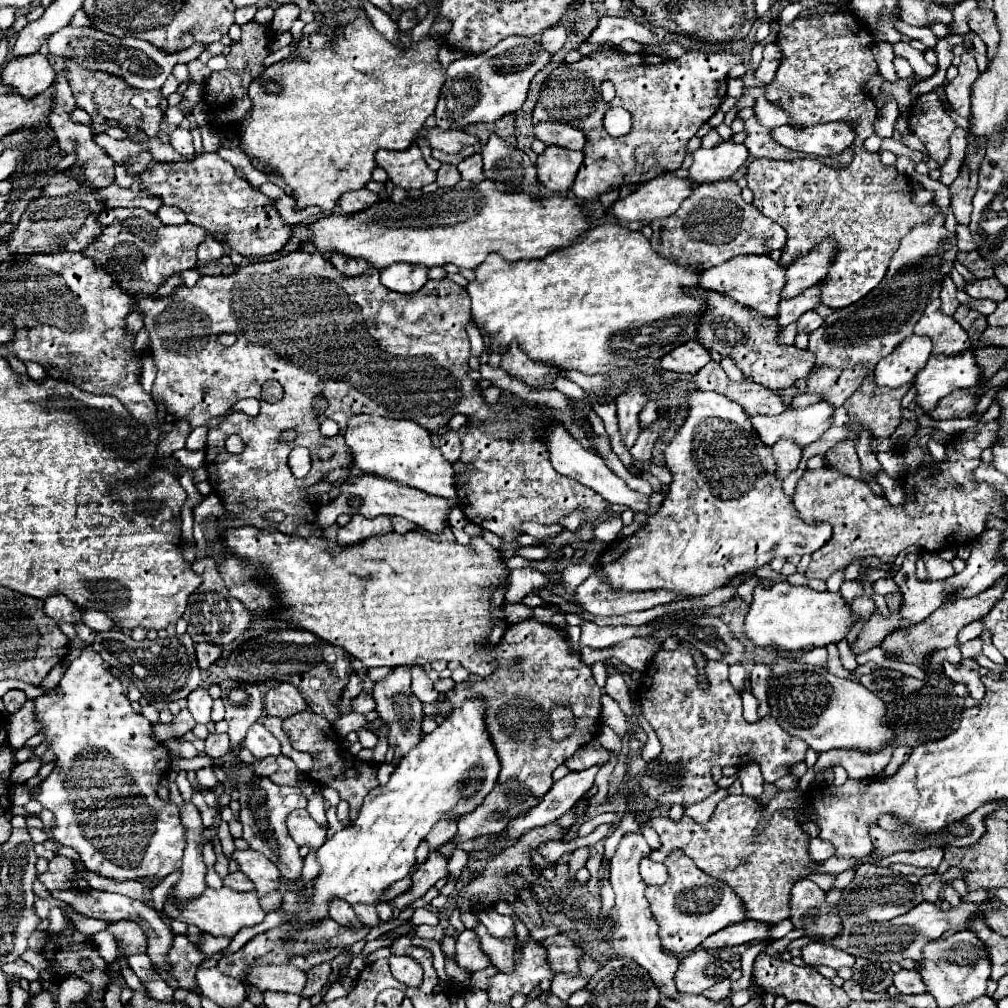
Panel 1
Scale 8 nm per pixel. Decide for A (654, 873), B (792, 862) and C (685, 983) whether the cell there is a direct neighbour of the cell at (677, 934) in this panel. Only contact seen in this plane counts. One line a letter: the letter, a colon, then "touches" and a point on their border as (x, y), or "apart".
A: touches (666, 879)
B: touches (712, 876)
C: touches (690, 951)

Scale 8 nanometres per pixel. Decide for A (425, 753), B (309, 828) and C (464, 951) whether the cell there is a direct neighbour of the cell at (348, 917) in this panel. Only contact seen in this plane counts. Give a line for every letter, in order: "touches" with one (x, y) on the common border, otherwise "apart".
A: touches (337, 898)
B: apart
C: apart

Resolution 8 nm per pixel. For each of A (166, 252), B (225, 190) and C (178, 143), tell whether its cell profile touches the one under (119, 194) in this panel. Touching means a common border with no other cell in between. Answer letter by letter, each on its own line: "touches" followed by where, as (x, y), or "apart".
A: touches (133, 207)
B: touches (152, 195)
C: apart

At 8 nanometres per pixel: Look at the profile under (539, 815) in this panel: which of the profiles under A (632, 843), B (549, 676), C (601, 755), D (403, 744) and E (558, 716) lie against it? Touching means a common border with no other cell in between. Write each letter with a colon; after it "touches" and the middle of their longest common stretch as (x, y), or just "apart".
A: apart
B: touches (546, 791)
C: touches (586, 768)
D: apart
E: apart

